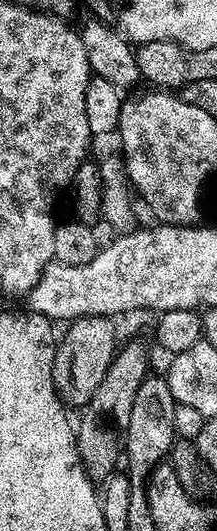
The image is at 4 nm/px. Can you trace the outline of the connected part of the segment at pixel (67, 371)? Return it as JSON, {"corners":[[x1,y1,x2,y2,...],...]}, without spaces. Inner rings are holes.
{"corners":[[91,316,75,318,65,327,66,335,57,339,54,348,54,383,58,396,67,407,85,408,100,382,104,380,109,365,120,346,118,334,109,317]]}

